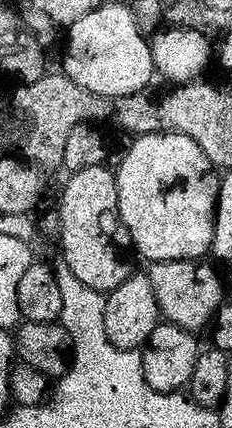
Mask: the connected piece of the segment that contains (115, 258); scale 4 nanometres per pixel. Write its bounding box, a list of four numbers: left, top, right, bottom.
[57,165,133,292]

